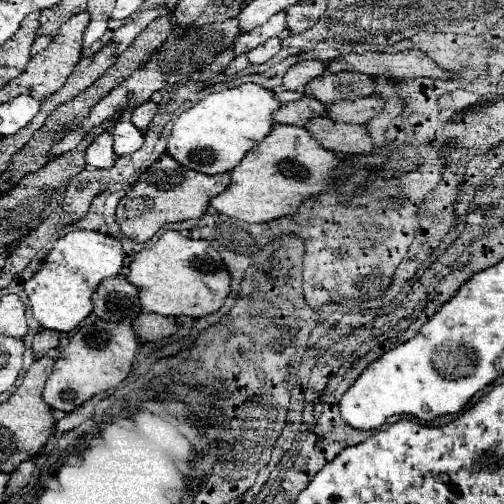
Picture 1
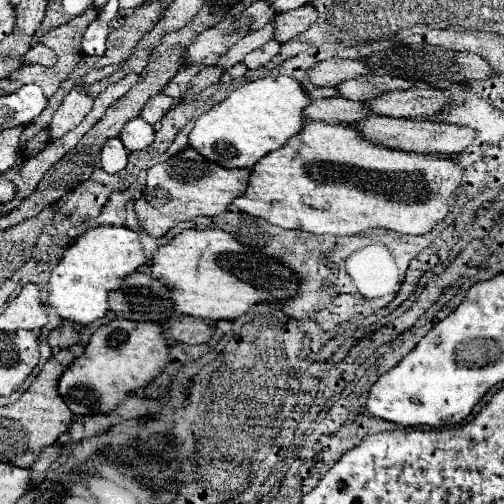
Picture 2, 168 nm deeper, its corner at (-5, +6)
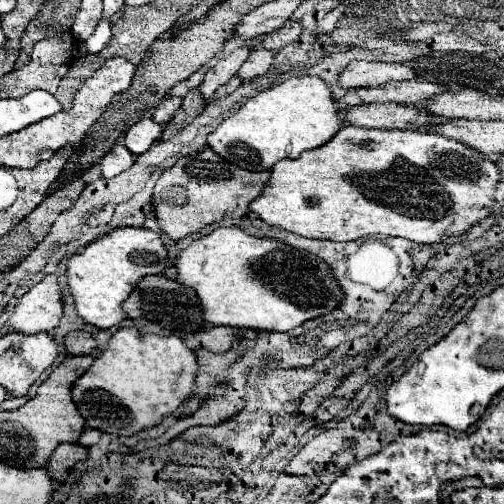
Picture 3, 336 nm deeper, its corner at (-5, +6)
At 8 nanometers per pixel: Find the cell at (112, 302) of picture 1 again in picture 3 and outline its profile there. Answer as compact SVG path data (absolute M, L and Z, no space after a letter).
M161 275L143 277L137 283L137 289L133 289L133 293L125 299L123 309L141 333L159 333L159 335L185 337L185 335L191 335L191 333L199 331L205 323L195 291L191 287L185 287L177 281L161 277Z

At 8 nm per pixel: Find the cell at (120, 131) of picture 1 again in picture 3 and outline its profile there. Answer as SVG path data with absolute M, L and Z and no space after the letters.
M145 117L137 121L125 135L125 145L133 155L145 153L157 139L161 137L161 125L157 125L153 119Z

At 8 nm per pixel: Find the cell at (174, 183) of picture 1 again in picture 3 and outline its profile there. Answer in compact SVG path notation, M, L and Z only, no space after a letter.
M209 147L195 155L181 157L171 169L165 169L155 183L153 209L157 225L169 239L183 239L225 217L243 217L249 213L249 203L261 195L269 177L269 171L247 171L223 161Z

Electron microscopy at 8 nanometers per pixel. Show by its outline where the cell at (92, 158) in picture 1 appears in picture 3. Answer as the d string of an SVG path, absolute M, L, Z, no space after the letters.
M113 145L113 149L101 159L101 173L103 177L115 177L119 175L121 171L127 171L131 165L133 165L135 157L133 153L125 147L125 145Z

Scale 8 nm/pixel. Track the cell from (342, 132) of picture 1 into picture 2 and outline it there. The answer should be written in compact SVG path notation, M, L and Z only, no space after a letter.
M373 115L373 117L367 117L365 121L361 121L361 125L357 125L355 129L359 129L365 137L369 137L373 141L379 141L385 147L407 149L407 151L415 151L415 153L453 155L453 153L465 151L475 139L475 131L471 127L437 123L437 121L431 121L431 119L391 119L391 117Z

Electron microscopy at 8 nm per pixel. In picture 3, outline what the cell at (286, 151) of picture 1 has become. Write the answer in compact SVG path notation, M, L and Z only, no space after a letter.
M347 125L343 129L337 131L335 137L331 137L331 141L327 141L325 145L321 145L321 149L309 149L305 153L301 153L301 157L297 159L285 159L279 161L277 165L273 165L271 171L271 179L265 185L261 197L257 197L255 201L251 201L249 211L253 215L257 215L259 219L263 219L267 225L291 231L295 235L303 235L303 237L311 237L311 239L331 239L331 241L353 241L353 239L361 239L361 237L369 237L369 235L391 235L391 237L403 237L415 243L439 243L445 237L451 235L461 235L465 229L469 229L471 225L475 225L479 219L483 219L485 215L489 215L489 207L493 203L493 191L497 181L501 179L497 167L493 161L485 159L481 153L477 153L475 149L461 145L457 141L445 139L441 135L435 133L419 133L419 131L383 131L383 129L363 129L363 127L353 127Z

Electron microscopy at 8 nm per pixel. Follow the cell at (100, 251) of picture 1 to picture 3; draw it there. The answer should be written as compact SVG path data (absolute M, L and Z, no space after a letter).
M117 227L109 231L67 261L67 291L75 299L75 313L99 329L119 325L127 317L121 303L135 289L137 281L145 275L161 275L169 265L159 233L145 227Z

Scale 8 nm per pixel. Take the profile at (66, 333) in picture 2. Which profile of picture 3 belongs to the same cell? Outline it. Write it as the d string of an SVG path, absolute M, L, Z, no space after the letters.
M71 331L65 337L65 349L69 355L89 355L95 347L97 343L87 331Z

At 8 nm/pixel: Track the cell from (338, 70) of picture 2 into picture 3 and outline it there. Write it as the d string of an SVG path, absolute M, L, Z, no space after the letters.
M351 61L339 73L339 85L343 89L385 85L389 81L407 81L415 79L413 69L401 63L377 63L377 61Z

